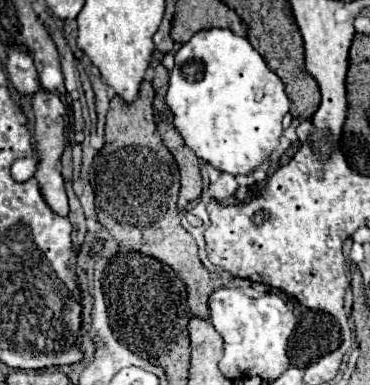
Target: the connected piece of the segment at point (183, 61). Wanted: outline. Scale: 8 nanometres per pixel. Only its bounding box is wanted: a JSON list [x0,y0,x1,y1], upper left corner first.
[166,29,290,175]

